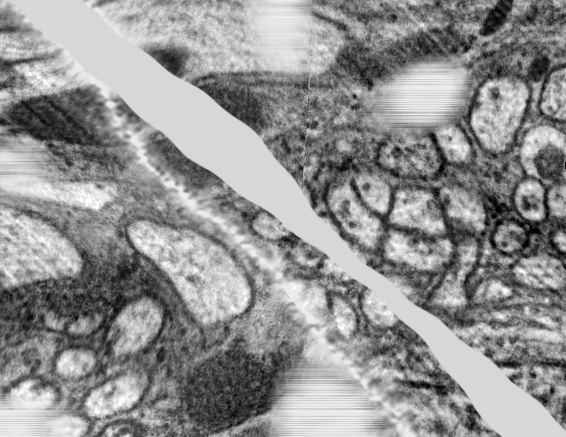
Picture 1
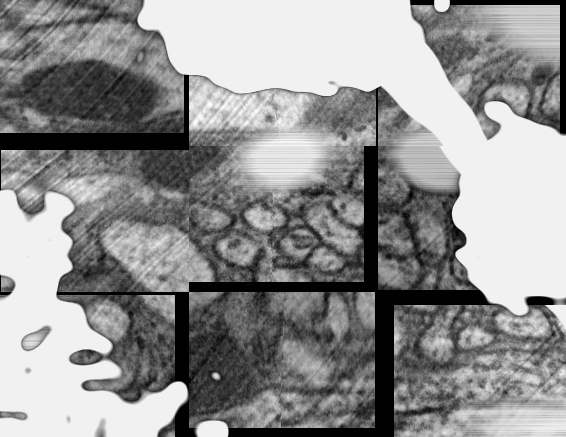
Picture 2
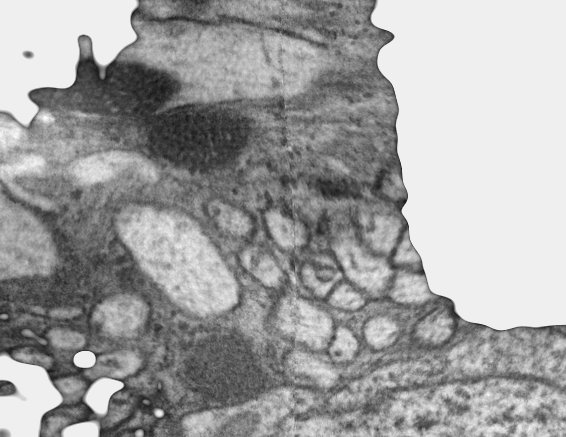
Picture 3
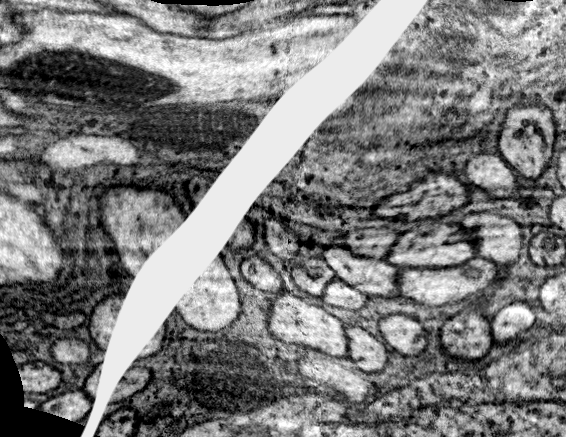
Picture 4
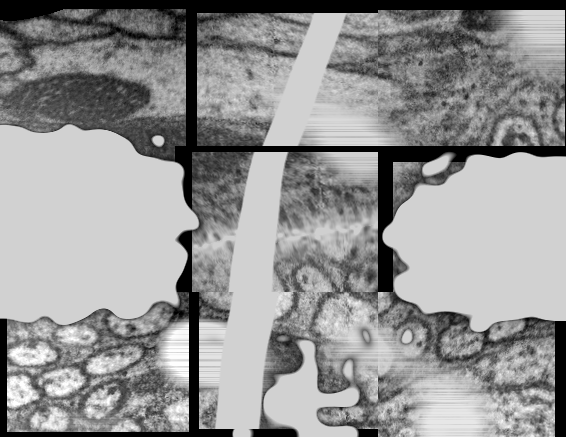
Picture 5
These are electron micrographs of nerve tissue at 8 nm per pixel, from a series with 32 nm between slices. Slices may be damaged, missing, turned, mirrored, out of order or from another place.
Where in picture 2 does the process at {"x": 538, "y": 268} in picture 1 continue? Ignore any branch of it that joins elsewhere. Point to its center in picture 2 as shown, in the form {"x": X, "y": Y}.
{"x": 525, "y": 321}

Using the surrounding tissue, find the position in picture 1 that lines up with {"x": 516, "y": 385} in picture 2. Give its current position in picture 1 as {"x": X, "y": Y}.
{"x": 535, "y": 344}

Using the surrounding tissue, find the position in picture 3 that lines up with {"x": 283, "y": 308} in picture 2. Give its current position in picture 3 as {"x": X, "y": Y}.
{"x": 294, "y": 329}

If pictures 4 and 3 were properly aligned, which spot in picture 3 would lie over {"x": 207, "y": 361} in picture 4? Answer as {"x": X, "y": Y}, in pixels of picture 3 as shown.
{"x": 200, "y": 350}

